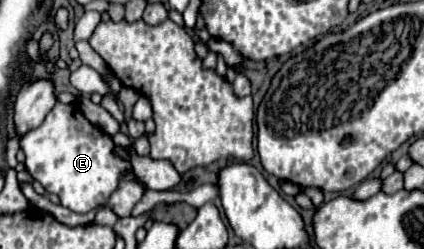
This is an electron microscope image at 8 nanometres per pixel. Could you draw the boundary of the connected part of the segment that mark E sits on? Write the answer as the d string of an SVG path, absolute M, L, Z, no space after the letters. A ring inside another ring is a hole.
M75 103L55 107L43 119L43 125L27 131L21 137L25 153L25 167L47 193L57 193L61 205L75 213L89 213L97 205L105 205L109 195L117 189L117 181L129 163L113 155L113 141L107 133L91 125Z

